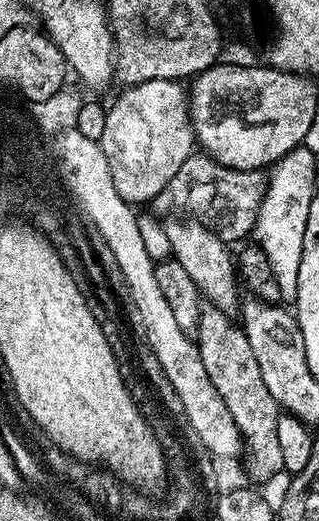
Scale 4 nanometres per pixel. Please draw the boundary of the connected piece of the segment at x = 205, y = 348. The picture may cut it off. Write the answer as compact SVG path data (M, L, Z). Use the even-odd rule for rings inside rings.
M201 307L194 340L199 345L202 363L210 382L222 396L222 401L233 415L233 421L243 437L246 451L242 461L244 460L245 466L248 467L249 478L272 480L284 472L282 450L278 446L278 418L282 409L274 402L274 394L266 390L262 370L258 370L258 361L254 359L254 350L250 350L250 342L243 327L236 325L235 328L232 319L229 313L217 308Z

